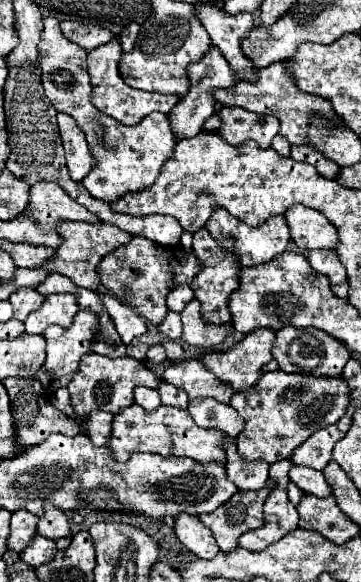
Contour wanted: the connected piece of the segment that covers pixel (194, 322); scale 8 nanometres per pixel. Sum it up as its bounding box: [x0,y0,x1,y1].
[182,300,234,348]

